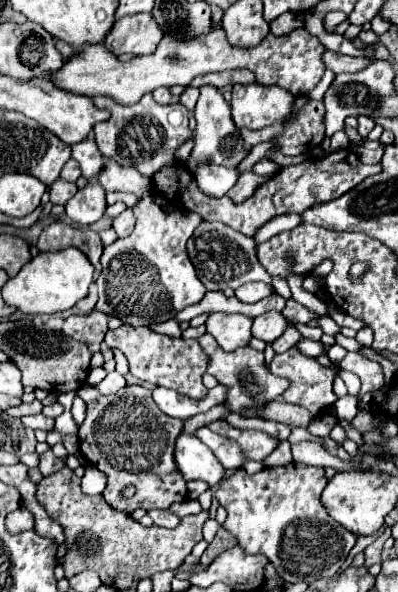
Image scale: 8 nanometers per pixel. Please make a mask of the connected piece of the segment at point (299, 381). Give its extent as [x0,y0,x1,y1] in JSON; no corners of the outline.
[269,347,337,417]

